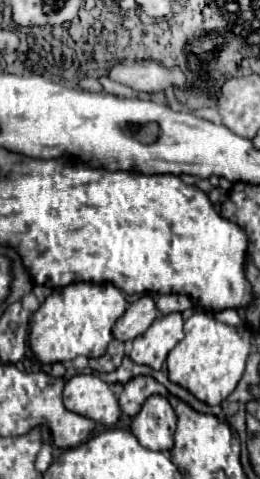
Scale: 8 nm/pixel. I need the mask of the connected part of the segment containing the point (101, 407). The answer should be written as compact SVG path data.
M75 375L63 387L63 403L69 411L101 425L115 425L121 411L117 397L97 375Z

